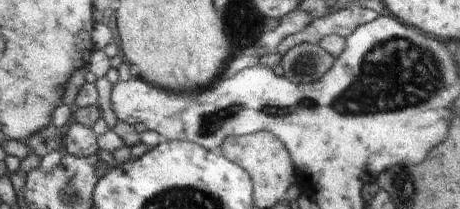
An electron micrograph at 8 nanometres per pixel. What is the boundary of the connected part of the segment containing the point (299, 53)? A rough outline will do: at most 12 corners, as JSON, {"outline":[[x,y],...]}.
{"outline":[[303,43],[282,53],[284,77],[318,81],[335,58],[320,44]]}

